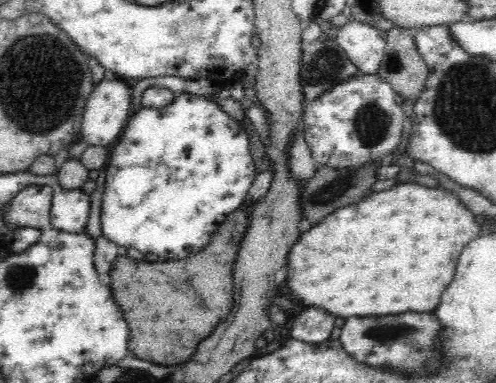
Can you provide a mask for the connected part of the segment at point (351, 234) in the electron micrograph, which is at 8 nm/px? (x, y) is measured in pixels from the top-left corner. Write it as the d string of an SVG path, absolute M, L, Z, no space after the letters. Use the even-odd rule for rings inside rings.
M399 183L383 193L365 197L357 205L337 209L317 227L303 233L288 255L287 287L301 299L305 309L323 307L337 317L433 312L433 307L439 305L443 289L455 275L461 251L480 235L475 215L471 211L461 211L457 197L451 197L445 191L435 193L425 187Z

